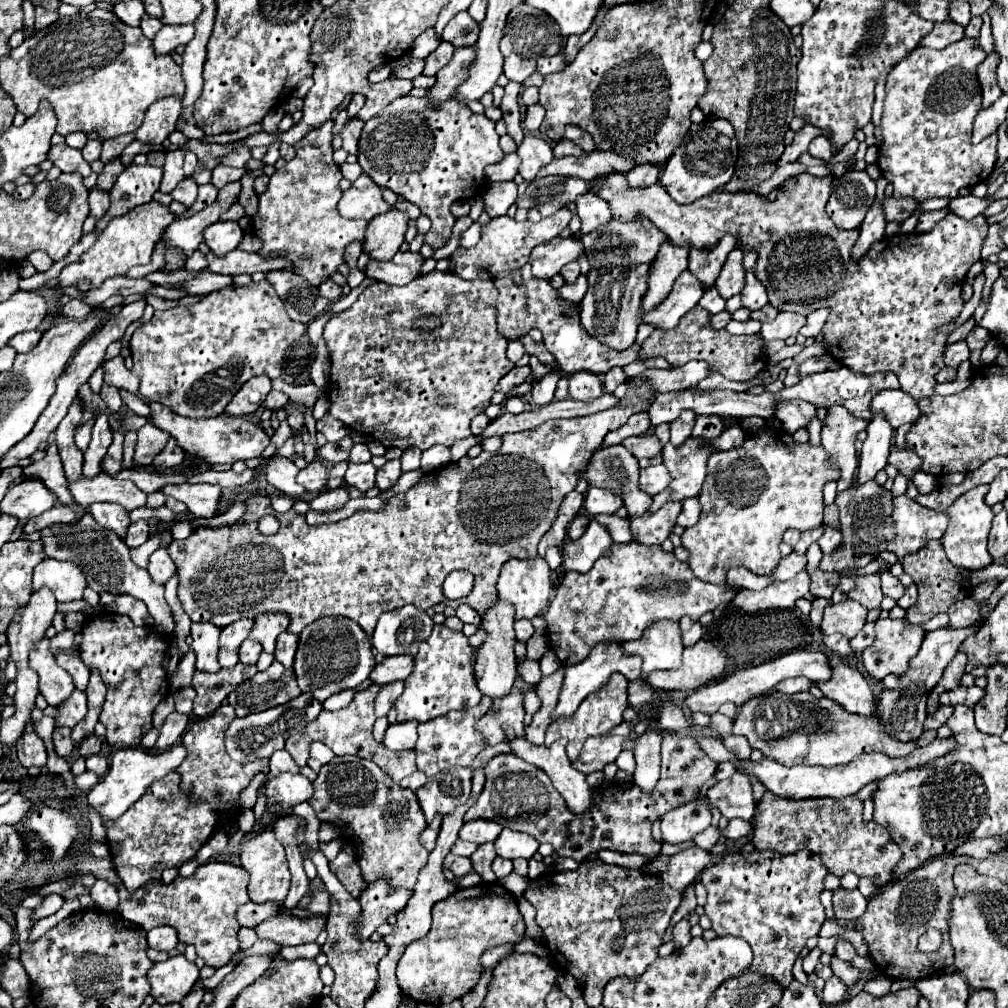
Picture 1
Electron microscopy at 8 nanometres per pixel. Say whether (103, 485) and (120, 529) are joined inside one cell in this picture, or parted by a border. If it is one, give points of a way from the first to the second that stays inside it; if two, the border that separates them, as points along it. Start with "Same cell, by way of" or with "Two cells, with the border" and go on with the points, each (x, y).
Two cells, with the border (86, 509), (87, 507), (90, 507), (93, 503), (109, 502), (121, 504), (129, 513)

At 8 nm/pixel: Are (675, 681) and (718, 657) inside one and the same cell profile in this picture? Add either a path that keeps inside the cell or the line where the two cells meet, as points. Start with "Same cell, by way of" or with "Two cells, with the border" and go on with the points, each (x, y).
Same cell, by way of (698, 672)

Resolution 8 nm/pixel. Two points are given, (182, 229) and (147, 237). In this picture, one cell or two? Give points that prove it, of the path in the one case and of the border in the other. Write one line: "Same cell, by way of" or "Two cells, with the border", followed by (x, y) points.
Two cells, with the border (125, 275), (132, 266), (146, 265), (151, 262), (156, 244), (162, 239), (168, 226), (178, 218)

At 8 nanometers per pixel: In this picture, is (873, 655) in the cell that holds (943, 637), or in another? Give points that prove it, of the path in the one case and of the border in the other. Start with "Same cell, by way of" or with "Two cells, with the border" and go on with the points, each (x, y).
Two cells, with the border (901, 675), (905, 674), (908, 671), (908, 668), (910, 667), (910, 660), (914, 658), (914, 656), (920, 651), (926, 632)

